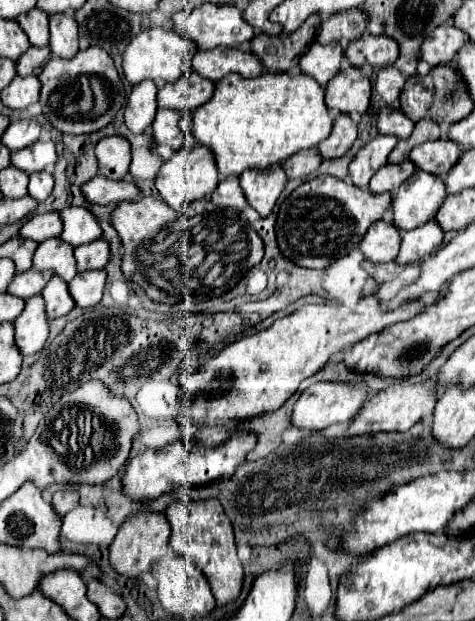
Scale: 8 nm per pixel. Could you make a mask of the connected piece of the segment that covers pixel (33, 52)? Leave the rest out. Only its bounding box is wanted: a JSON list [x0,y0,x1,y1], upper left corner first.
[16,47,50,77]

